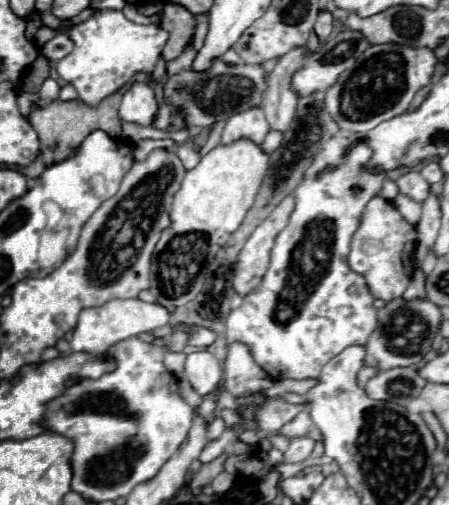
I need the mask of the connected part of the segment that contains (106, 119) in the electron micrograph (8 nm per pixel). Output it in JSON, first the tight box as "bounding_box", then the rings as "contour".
{"bounding_box":[20,85,128,177],"contour":[[[128,85],[122,87],[118,93],[106,97],[98,107],[86,107],[82,101],[52,101],[48,107],[34,109],[30,113],[30,125],[34,127],[34,131],[40,137],[40,155],[34,163],[30,163],[28,167],[22,167],[20,171],[26,177],[40,177],[46,167],[70,159],[74,155],[74,151],[82,145],[82,141],[92,131],[98,131],[98,129],[108,133],[112,139],[120,139],[122,137],[122,121],[118,119],[118,109],[120,109],[122,95],[126,89],[128,89]]]}

